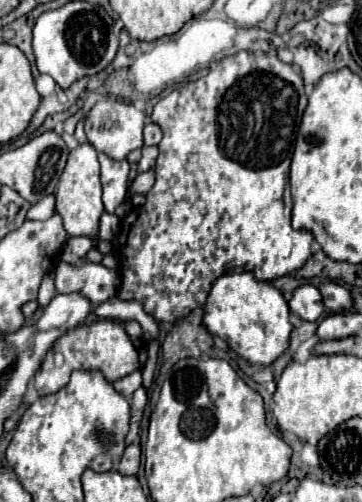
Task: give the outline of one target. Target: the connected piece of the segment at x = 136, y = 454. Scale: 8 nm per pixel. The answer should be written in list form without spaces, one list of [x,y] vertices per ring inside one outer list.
[[[137,443],[127,445],[125,453],[123,453],[121,461],[119,461],[117,471],[123,473],[123,475],[135,475],[137,469],[139,469],[139,461],[141,461],[141,449],[139,449],[139,445]]]

